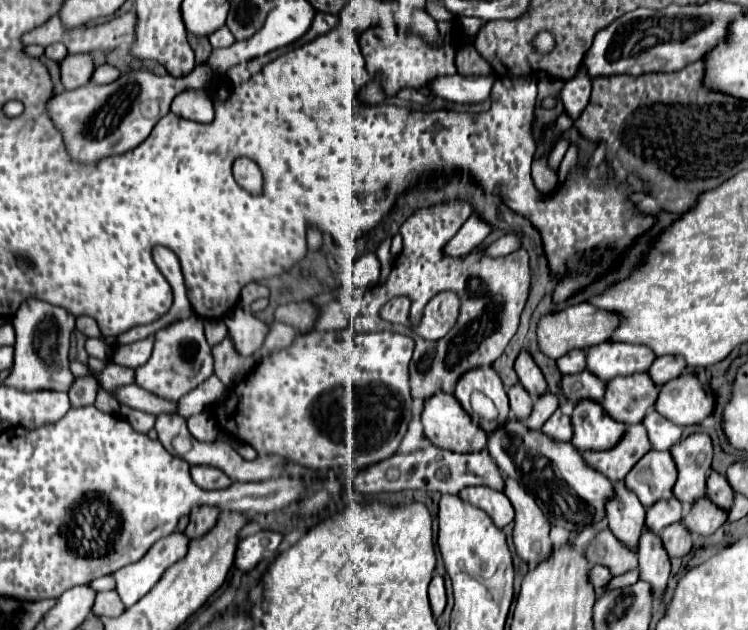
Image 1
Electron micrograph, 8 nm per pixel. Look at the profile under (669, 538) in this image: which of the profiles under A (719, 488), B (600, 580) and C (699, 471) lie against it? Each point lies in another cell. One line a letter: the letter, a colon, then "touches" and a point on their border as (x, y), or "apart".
A: apart
B: apart
C: apart

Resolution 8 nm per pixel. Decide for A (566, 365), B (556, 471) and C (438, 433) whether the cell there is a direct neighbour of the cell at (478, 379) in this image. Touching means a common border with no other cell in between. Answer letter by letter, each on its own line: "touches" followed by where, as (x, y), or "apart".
A: apart
B: touches (505, 421)
C: touches (461, 405)

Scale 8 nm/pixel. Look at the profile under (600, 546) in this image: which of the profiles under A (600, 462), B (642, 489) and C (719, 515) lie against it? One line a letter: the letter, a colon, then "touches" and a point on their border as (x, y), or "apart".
A: apart
B: apart
C: apart

